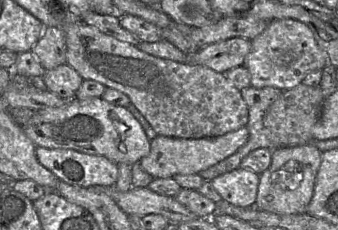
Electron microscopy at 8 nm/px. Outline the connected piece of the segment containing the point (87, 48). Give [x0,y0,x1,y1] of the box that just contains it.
[60,21,247,139]

